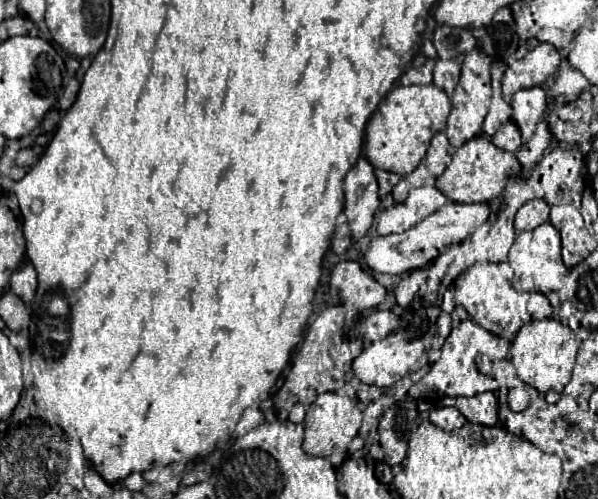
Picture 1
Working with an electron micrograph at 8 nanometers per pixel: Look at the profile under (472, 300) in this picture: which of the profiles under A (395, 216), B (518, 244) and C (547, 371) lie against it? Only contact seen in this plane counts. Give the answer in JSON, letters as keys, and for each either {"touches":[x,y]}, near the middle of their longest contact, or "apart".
{"A":"apart","B":{"touches":[519,289]},"C":{"touches":[529,323]}}

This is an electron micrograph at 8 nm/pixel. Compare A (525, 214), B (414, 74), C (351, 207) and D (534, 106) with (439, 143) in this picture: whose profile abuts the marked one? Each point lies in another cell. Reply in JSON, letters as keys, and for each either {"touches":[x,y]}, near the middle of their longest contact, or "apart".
{"A":"apart","B":"apart","C":"apart","D":"apart"}

